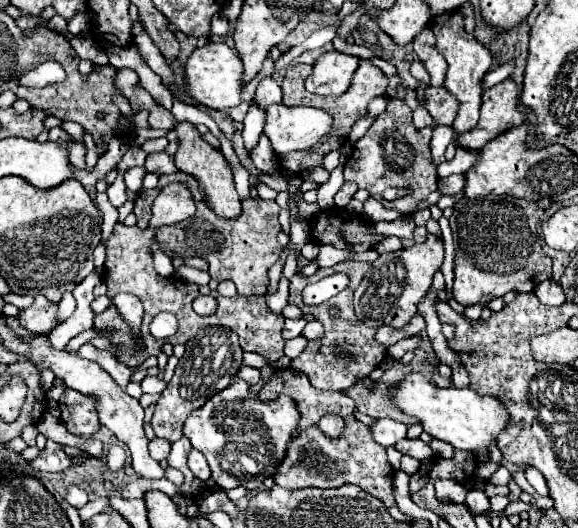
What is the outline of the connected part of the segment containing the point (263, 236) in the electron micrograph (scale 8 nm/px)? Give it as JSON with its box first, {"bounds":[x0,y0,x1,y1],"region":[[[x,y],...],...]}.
{"bounds":[156,180,282,296],"region":[[[194,180],[192,186],[192,198],[196,198],[196,214],[172,224],[172,226],[160,226],[156,230],[156,240],[160,248],[168,256],[200,256],[208,262],[208,272],[218,282],[232,280],[236,284],[238,294],[242,296],[264,296],[268,290],[268,268],[280,258],[282,246],[278,244],[278,204],[274,200],[260,200],[260,198],[248,198],[242,202],[242,216],[238,220],[222,220],[220,216],[214,216],[210,208],[206,208],[202,200],[202,192]]]}

